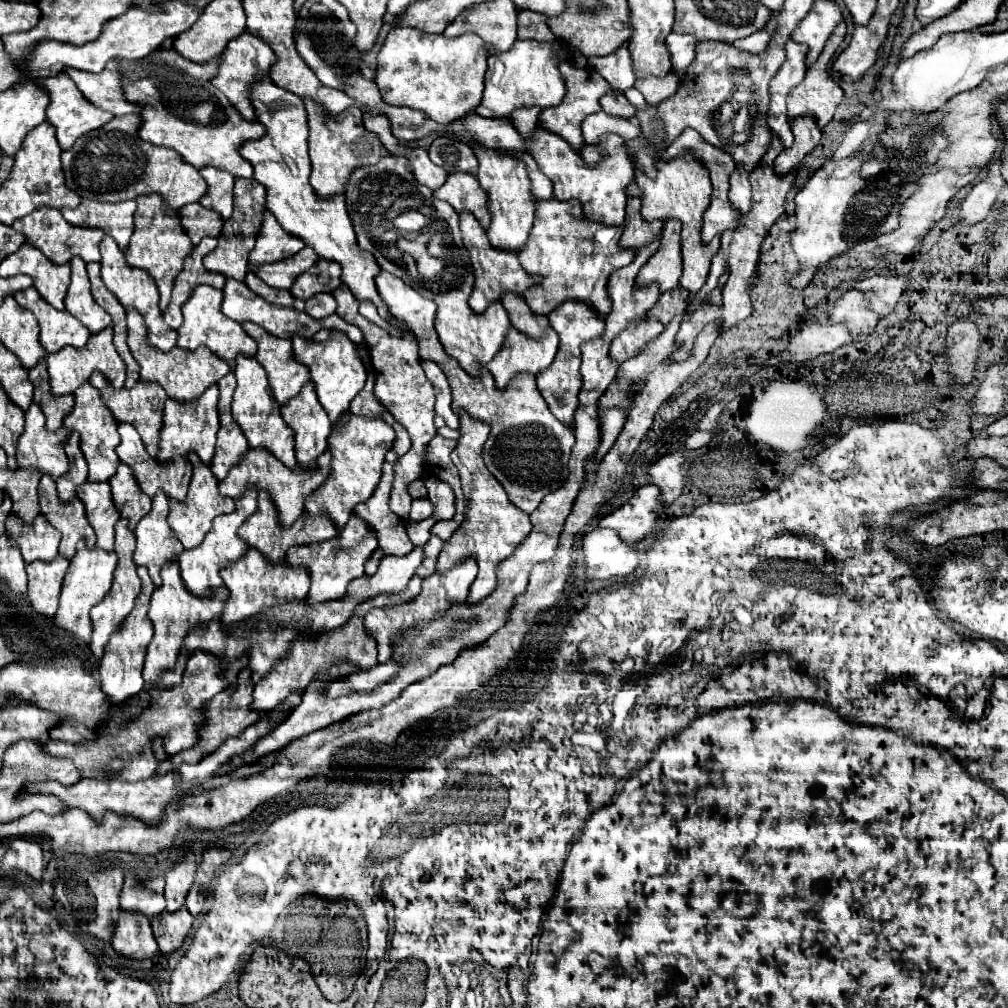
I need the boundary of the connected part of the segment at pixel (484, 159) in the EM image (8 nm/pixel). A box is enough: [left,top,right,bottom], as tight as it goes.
[472,143,534,251]

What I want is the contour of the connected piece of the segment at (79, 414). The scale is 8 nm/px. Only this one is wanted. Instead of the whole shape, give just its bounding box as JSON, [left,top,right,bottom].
[64,381,120,481]

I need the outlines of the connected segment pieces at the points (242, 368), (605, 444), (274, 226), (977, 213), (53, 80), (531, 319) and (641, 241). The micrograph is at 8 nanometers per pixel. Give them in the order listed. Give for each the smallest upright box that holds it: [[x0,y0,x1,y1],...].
[[232,357,296,469],[596,409,624,461],[250,211,304,265],[962,157,1004,225],[38,71,114,151],[500,293,548,337],[620,197,662,251]]

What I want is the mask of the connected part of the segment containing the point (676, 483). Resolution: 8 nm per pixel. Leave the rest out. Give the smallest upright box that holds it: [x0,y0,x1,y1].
[648,451,684,505]

